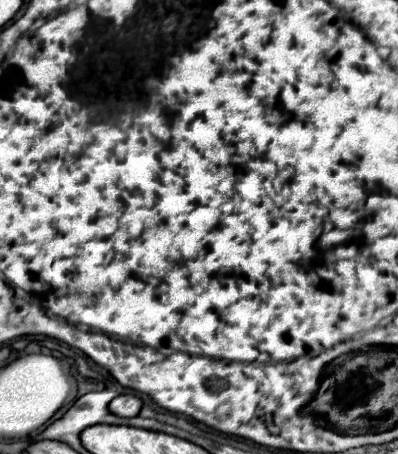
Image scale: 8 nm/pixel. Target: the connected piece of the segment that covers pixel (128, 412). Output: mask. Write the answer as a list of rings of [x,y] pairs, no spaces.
[[[120,394],[120,396],[116,396],[116,398],[108,404],[108,410],[110,410],[112,414],[116,414],[116,416],[126,416],[126,418],[138,416],[140,408],[142,408],[142,402],[140,402],[140,398],[134,396],[134,394]]]

